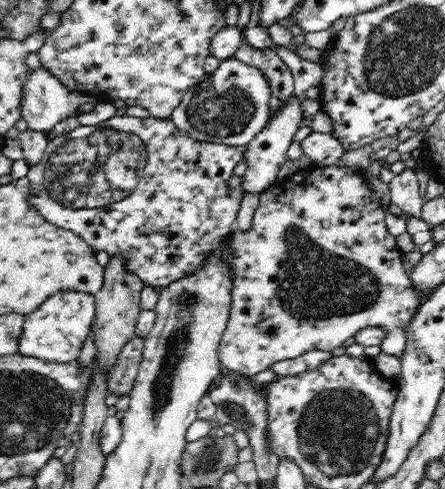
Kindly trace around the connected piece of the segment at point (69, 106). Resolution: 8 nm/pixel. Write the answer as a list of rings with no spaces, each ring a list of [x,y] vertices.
[[[41,67],[31,71],[26,82],[21,115],[30,129],[48,134],[62,119],[77,115],[76,109],[88,101],[93,99],[70,91]]]

